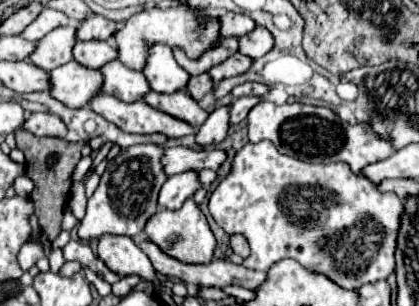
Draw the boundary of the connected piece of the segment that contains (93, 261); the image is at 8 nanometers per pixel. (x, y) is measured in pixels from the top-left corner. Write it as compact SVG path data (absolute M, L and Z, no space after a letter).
M69 241L65 247L63 247L63 257L66 261L79 261L81 265L87 265L91 271L95 271L101 279L105 279L107 283L115 283L119 279L123 279L121 275L113 273L111 269L105 267L105 263L93 255L93 251L89 249L87 243L83 241Z

